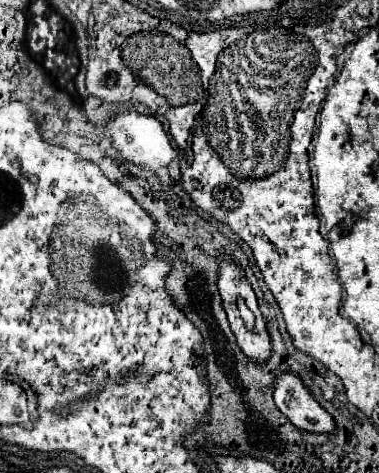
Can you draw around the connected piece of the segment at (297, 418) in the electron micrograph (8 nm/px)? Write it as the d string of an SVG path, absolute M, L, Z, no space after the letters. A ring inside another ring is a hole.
M282 373L276 379L274 391L276 407L290 419L290 423L308 433L332 435L336 433L336 423L330 413L326 413L316 399L308 393L296 373Z

